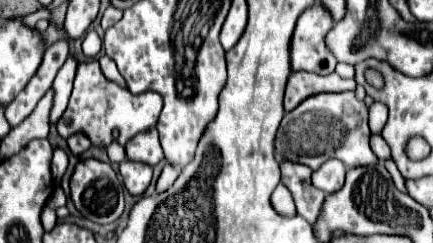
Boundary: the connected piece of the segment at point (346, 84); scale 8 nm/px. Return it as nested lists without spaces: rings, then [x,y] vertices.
[[[291,72],[289,80],[287,80],[283,106],[285,106],[285,112],[289,112],[311,94],[345,92],[345,90],[355,90],[355,80],[341,78],[335,72],[329,76],[317,76],[311,72]]]

